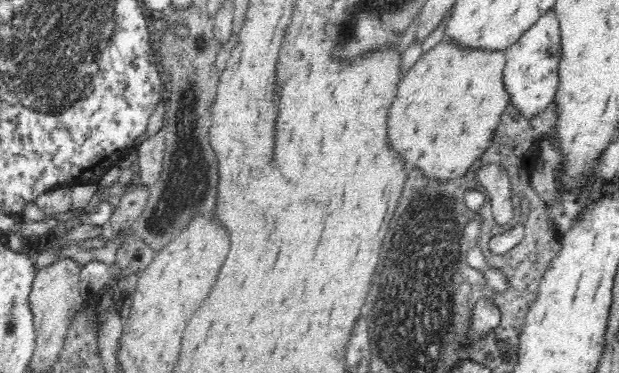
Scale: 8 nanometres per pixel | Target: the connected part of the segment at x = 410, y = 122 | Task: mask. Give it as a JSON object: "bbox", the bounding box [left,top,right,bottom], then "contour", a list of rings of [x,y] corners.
{"bbox":[386,40,509,184],"contour":[[[444,40],[423,53],[400,80],[400,94],[394,98],[386,116],[386,134],[392,152],[396,152],[404,164],[416,168],[424,178],[438,184],[466,174],[475,160],[484,155],[509,105],[503,83],[504,65],[503,51],[459,50],[458,46]]]}

